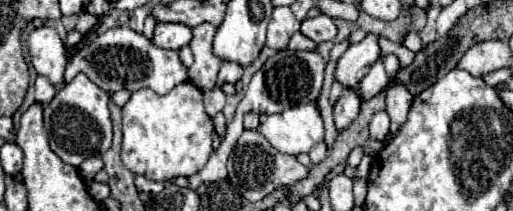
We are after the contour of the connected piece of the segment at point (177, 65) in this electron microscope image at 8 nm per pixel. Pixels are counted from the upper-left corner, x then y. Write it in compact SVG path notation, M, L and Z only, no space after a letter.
M126 27L108 29L106 33L98 35L96 41L84 45L66 65L64 83L70 83L76 77L76 73L86 73L98 87L102 87L108 93L114 93L118 89L138 91L138 89L150 87L158 95L166 95L178 83L188 79L186 67L182 65L178 51L160 49L144 35Z

